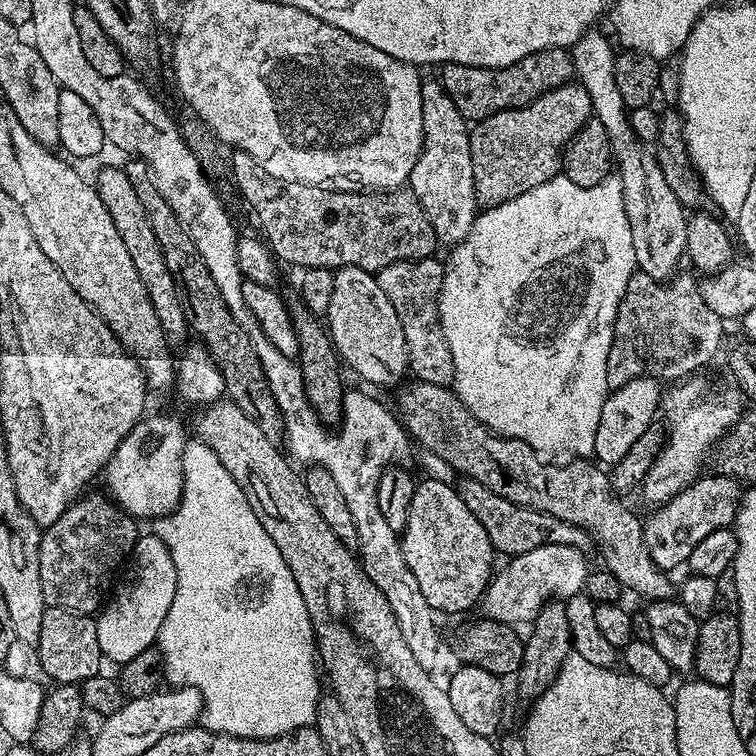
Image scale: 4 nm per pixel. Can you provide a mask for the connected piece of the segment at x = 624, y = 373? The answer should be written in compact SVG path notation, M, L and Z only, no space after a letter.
M637 271L630 278L626 294L618 306L614 338L606 362L606 382L609 389L621 388L626 386L626 382L634 382L634 378L643 376L653 376L661 382L680 382L699 373L696 372L699 368L706 367L715 358L716 351L724 340L726 324L718 314L714 314L714 310L710 310L710 306L706 306L706 298L702 298L697 277L692 276L677 274L672 279L663 281Z

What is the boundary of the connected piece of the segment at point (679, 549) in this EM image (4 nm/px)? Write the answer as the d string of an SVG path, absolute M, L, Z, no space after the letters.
M701 475L699 480L686 486L677 496L659 505L652 517L644 520L644 537L646 550L650 550L650 558L659 568L673 570L687 565L690 550L702 542L702 538L714 534L714 530L732 528L736 523L736 515L740 509L742 495L741 481L735 476Z

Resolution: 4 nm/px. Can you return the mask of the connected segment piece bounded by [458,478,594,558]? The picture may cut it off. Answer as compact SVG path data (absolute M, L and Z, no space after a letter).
M467 478L461 479L458 491L462 502L466 502L466 506L470 506L470 514L474 514L474 518L478 518L478 522L482 522L482 526L486 526L486 534L490 538L493 549L497 553L505 552L505 557L511 558L518 554L526 554L526 550L534 550L538 546L547 544L574 546L579 552L585 554L593 551L594 541L586 530L582 530L570 522L562 522L545 512L518 506L514 502L494 494L494 490L486 490L486 486L482 486L482 482L474 482Z

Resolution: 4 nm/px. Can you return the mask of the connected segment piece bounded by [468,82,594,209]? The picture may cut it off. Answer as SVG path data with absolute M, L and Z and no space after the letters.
M579 82L563 84L530 102L521 108L511 108L490 114L484 120L475 121L471 125L470 163L474 165L474 190L476 202L481 209L493 208L502 202L510 202L510 198L518 198L518 194L526 194L526 190L534 190L534 186L542 186L542 182L550 182L561 175L564 163L564 150L568 143L583 128L583 124L594 116L594 99Z

